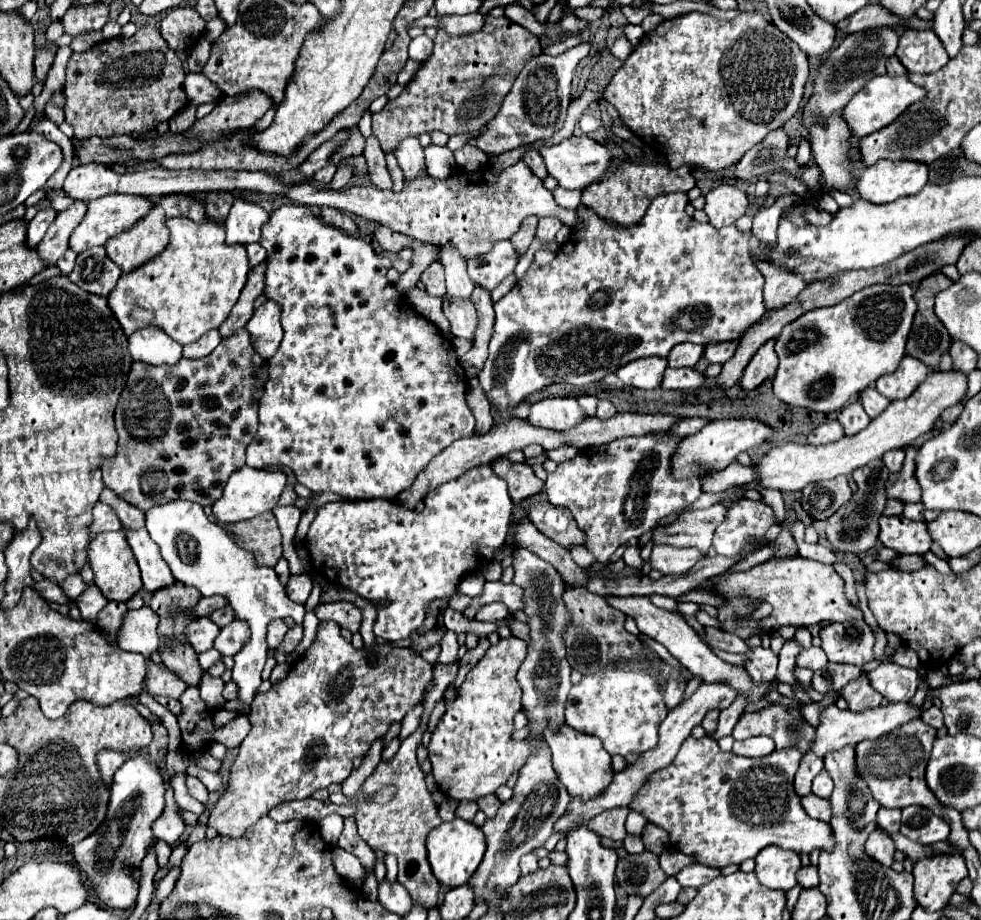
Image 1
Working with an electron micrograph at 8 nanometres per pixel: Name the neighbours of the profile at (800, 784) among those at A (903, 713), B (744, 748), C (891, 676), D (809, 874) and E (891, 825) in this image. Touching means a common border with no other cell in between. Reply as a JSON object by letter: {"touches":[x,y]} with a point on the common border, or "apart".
{"A":{"touches":[815,755]},"B":"apart","C":"apart","D":"apart","E":"apart"}

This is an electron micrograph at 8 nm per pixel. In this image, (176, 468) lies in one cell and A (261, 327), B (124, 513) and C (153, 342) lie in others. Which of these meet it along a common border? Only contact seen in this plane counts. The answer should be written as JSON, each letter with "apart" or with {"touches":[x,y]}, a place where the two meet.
{"A":{"touches":[253,345]},"B":{"touches":[123,499]},"C":{"touches":[156,364]}}

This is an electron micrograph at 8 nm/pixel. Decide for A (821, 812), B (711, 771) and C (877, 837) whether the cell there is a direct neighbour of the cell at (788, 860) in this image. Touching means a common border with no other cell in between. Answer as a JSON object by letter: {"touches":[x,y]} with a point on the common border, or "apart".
{"A":"apart","B":{"touches":[777,846]},"C":"apart"}

